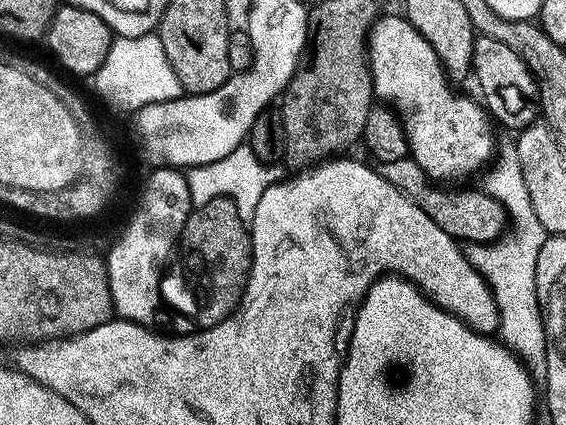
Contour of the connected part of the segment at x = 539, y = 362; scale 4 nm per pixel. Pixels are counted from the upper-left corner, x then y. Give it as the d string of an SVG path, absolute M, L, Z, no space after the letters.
M513 144L506 145L497 150L492 164L485 170L480 182L481 188L492 199L496 199L506 209L508 218L508 232L489 245L467 244L464 252L466 257L476 267L476 271L488 283L492 295L496 299L496 307L500 315L497 336L503 345L526 366L526 372L535 382L542 383L546 380L546 336L542 313L538 309L538 296L536 295L536 258L540 256L540 247L544 247L548 234L544 227L540 227L540 219L536 219L536 210L532 207L532 199L528 196L528 187L524 184L524 175L520 171L520 159L517 148Z

